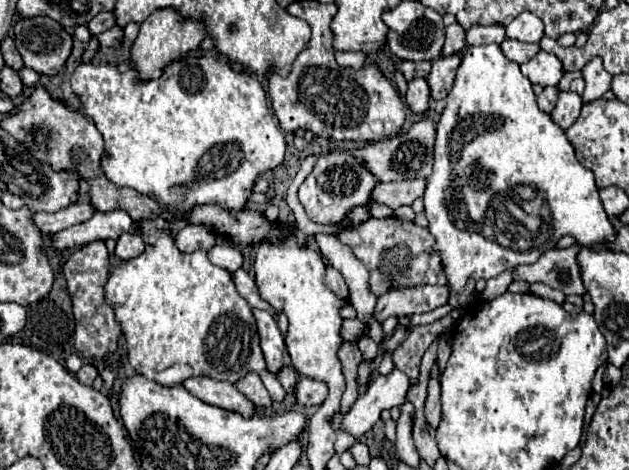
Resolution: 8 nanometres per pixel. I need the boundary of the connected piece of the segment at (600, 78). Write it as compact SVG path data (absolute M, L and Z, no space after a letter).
M593 58L585 68L583 68L583 76L585 76L585 92L583 92L583 102L593 102L599 100L607 90L611 90L611 80L613 76L609 72L605 72L601 58Z

